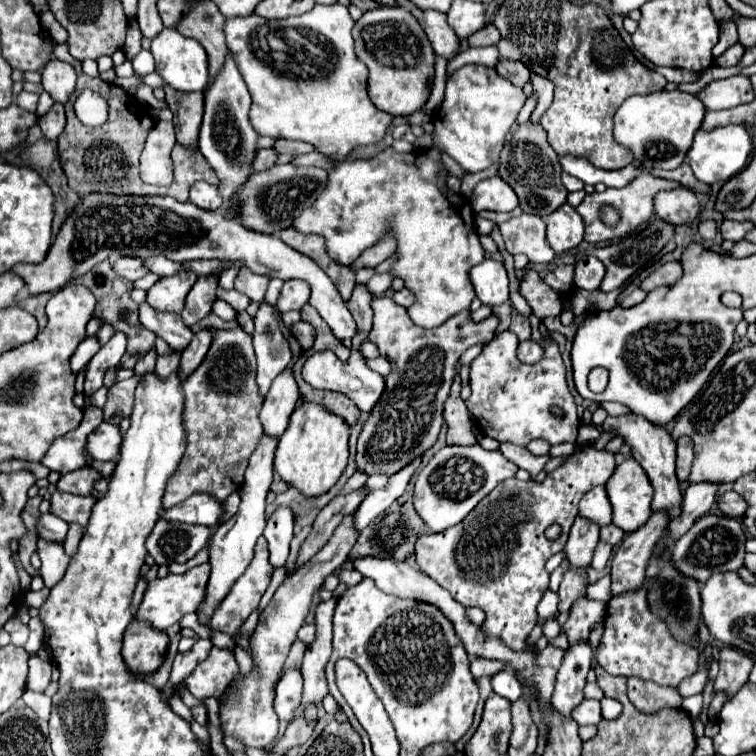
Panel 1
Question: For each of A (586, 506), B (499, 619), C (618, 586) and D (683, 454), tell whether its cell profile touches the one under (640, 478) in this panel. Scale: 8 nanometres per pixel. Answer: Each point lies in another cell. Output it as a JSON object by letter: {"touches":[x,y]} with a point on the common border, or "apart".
{"A":{"touches":[610,502]},"B":{"touches":[610,475]},"C":{"touches":[642,525]},"D":"apart"}

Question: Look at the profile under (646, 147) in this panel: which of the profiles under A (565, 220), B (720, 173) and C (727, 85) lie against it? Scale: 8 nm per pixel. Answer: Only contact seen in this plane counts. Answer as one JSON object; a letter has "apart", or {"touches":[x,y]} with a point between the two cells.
{"A":"apart","B":{"touches":[691,144]},"C":{"touches":[701,101]}}

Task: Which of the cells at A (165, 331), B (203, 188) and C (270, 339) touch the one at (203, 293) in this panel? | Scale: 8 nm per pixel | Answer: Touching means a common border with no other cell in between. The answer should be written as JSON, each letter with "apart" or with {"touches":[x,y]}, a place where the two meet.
{"A":{"touches":[184,322]},"B":"apart","C":"apart"}

